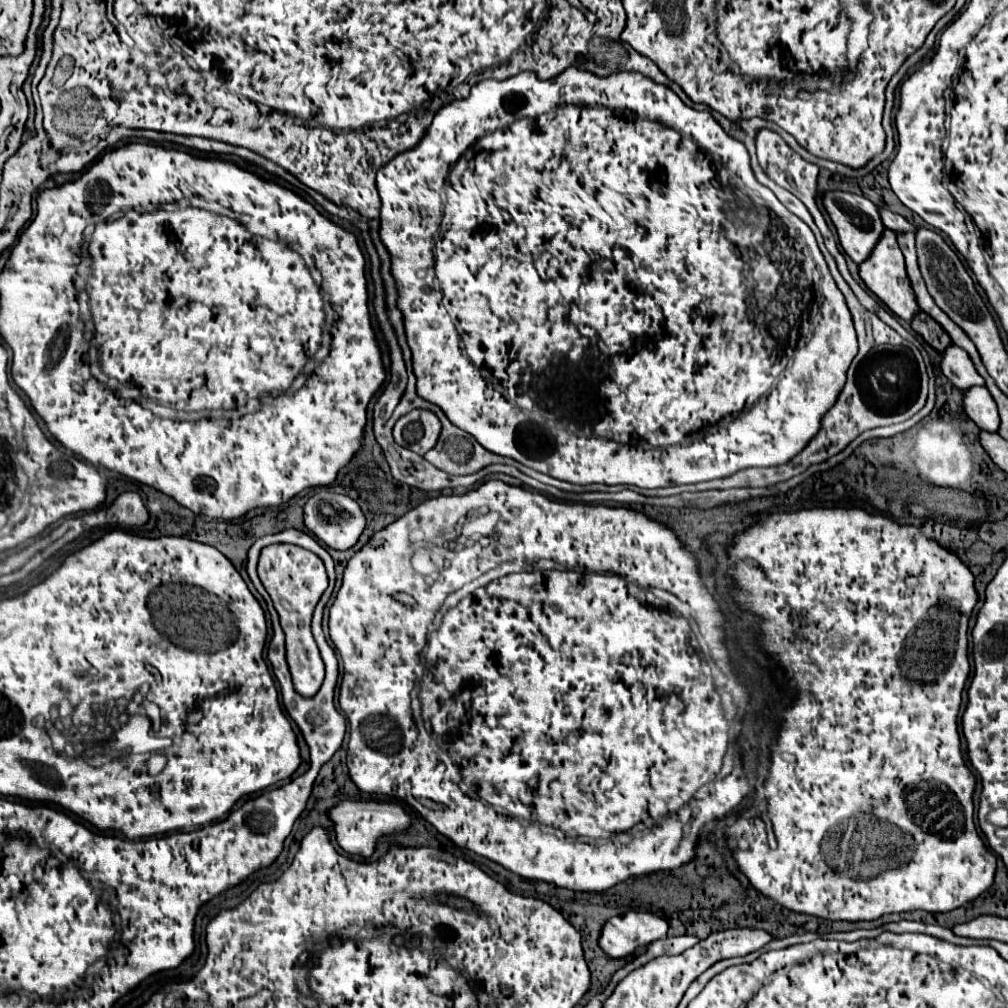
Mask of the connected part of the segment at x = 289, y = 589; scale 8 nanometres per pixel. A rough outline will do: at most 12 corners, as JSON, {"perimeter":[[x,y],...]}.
{"perimeter":[[301,546],[261,550],[257,574],[285,632],[295,692],[325,666],[311,634],[325,566]]}

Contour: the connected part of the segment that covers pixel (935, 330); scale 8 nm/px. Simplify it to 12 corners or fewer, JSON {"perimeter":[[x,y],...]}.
{"perimeter":[[925,312],[913,316],[911,328],[931,348],[943,352],[951,338]]}

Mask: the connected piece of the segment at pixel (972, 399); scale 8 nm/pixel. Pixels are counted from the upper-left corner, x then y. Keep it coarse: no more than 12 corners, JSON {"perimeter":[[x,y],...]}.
{"perimeter":[[985,386],[963,390],[963,410],[997,432],[999,412]]}

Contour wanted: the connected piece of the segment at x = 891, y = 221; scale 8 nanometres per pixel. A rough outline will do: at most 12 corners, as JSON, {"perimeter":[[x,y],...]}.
{"perimeter":[[879,208],[885,228],[893,232],[915,232],[903,216]]}

